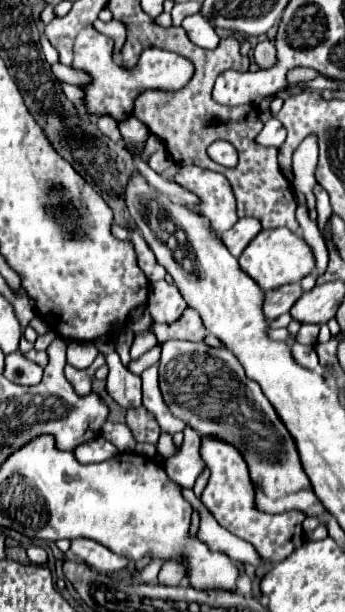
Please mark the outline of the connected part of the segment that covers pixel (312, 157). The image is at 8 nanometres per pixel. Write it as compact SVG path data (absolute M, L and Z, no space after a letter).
M308 136L302 140L302 144L294 152L292 186L296 192L304 192L304 196L308 200L306 204L310 210L314 210L314 206L316 206L316 198L312 192L312 188L316 186L316 178L314 178L316 162L318 162L318 144L316 144L314 136Z

